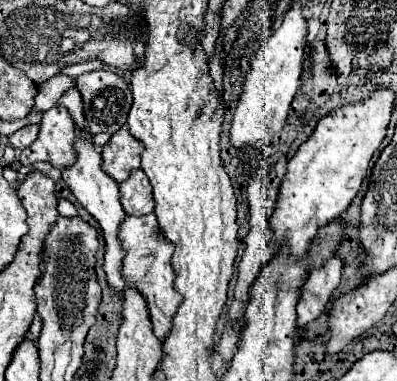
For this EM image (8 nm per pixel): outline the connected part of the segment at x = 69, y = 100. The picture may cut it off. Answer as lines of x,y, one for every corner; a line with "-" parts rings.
73,87
73,89
69,89
69,91
61,97
59,103
71,113
71,117
75,119
75,123
81,125
83,131
87,131
87,127
85,127
85,115
83,115
83,103
81,103
81,93

